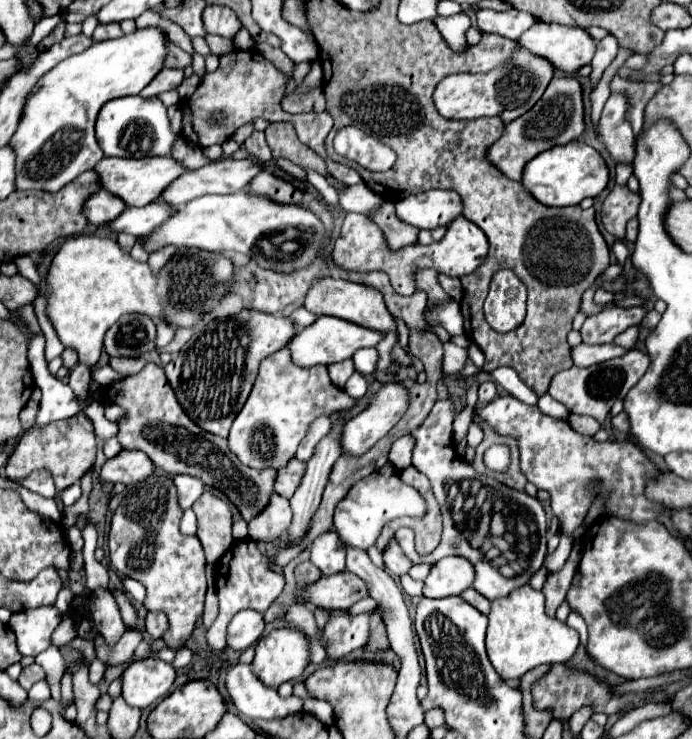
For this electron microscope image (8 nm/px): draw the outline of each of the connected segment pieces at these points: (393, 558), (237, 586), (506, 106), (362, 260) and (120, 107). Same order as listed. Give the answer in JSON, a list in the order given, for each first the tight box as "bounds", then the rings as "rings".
[{"bounds":[383,541,413,575],"rings":[[[395,541],[389,543],[389,547],[383,551],[383,561],[387,565],[387,569],[393,573],[393,575],[407,575],[409,569],[413,567],[413,563],[399,551],[399,545]]]},{"bounds":[207,537,283,651],"rings":[[[245,537],[241,541],[235,541],[227,555],[221,559],[225,565],[223,577],[215,577],[217,597],[219,597],[219,615],[215,623],[207,629],[207,643],[213,651],[221,651],[227,645],[227,623],[233,619],[235,613],[243,609],[257,609],[259,613],[265,613],[267,607],[279,597],[283,591],[283,575],[271,571],[271,557],[259,551],[257,539]]]},{"bounds":[433,49,553,123],"rings":[[[519,49],[511,57],[509,63],[497,67],[495,71],[489,71],[485,75],[471,75],[471,73],[459,73],[445,77],[435,93],[433,101],[439,113],[447,119],[479,119],[479,117],[501,117],[503,123],[511,123],[519,115],[527,113],[543,95],[545,87],[549,85],[553,77],[553,67],[549,61]]]},{"bounds":[333,213,489,295],"rings":[[[347,213],[345,223],[341,227],[341,235],[335,243],[337,247],[333,249],[333,261],[339,269],[343,271],[353,271],[353,273],[369,273],[369,271],[385,271],[391,279],[393,289],[399,295],[413,295],[415,293],[415,273],[419,269],[435,269],[441,271],[449,277],[463,277],[471,271],[475,271],[483,259],[487,257],[489,251],[489,243],[485,233],[471,223],[469,219],[465,219],[463,215],[457,217],[449,227],[447,233],[443,237],[443,241],[433,243],[433,245],[409,245],[403,251],[389,251],[383,239],[381,229],[367,217],[367,215],[359,215],[359,213]]]},{"bounds":[97,95,175,157],"rings":[[[141,95],[113,99],[103,105],[97,119],[97,141],[105,157],[157,157],[169,155],[175,135],[171,129],[165,129],[165,105],[159,97],[143,99]]]}]

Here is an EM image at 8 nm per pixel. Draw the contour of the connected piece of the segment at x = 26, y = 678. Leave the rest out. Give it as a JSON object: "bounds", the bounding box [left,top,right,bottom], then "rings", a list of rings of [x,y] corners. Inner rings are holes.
{"bounds":[19,663,45,691],"rings":[[[31,663],[29,667],[23,667],[23,671],[21,671],[21,675],[19,675],[19,685],[29,691],[31,685],[33,685],[35,681],[39,681],[39,679],[45,679],[45,671],[43,671],[41,665]]]}

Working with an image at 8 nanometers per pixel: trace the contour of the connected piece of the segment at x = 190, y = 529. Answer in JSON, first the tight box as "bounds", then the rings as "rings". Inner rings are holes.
{"bounds":[181,509,197,535],"rings":[[[187,509],[187,511],[183,513],[183,519],[181,519],[181,531],[183,531],[185,535],[197,533],[197,519],[195,519],[195,513],[193,513],[191,509]]]}

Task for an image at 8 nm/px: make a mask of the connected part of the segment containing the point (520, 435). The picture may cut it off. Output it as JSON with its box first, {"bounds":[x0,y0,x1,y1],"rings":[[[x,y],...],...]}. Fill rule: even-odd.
{"bounds":[475,395,663,543],"rings":[[[513,395],[497,397],[491,403],[477,407],[475,413],[483,417],[497,433],[513,435],[519,439],[523,475],[537,489],[545,489],[551,493],[551,507],[555,517],[559,519],[559,531],[561,535],[567,535],[573,543],[577,541],[575,531],[583,523],[593,499],[597,495],[603,495],[605,491],[613,493],[605,507],[607,515],[619,515],[643,523],[655,519],[657,511],[663,509],[657,503],[645,499],[643,495],[645,479],[655,477],[657,467],[645,457],[645,453],[637,445],[627,441],[597,443],[593,437],[577,433],[567,421],[543,415],[537,405],[525,405]],[[593,479],[601,479],[603,485],[599,491],[591,491],[587,487],[587,483]]]}

